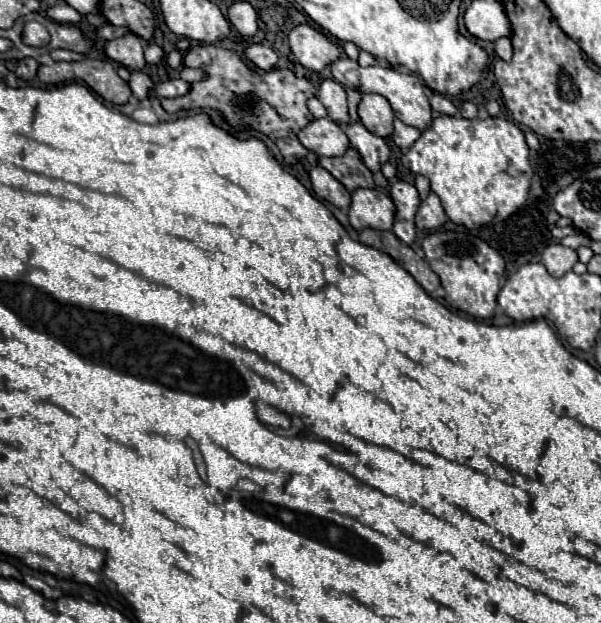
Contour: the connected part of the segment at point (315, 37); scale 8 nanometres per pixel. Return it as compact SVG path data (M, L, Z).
M299 25L289 33L289 47L297 61L311 71L321 71L339 59L339 49L311 25Z

